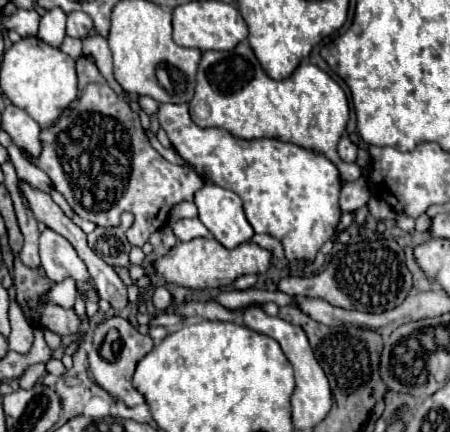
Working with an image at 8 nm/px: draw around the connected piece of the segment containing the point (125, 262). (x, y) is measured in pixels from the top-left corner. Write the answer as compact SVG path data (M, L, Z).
M97 227L93 233L87 235L87 243L107 265L129 269L131 279L139 279L145 275L143 267L129 263L131 245L125 239L121 227Z

